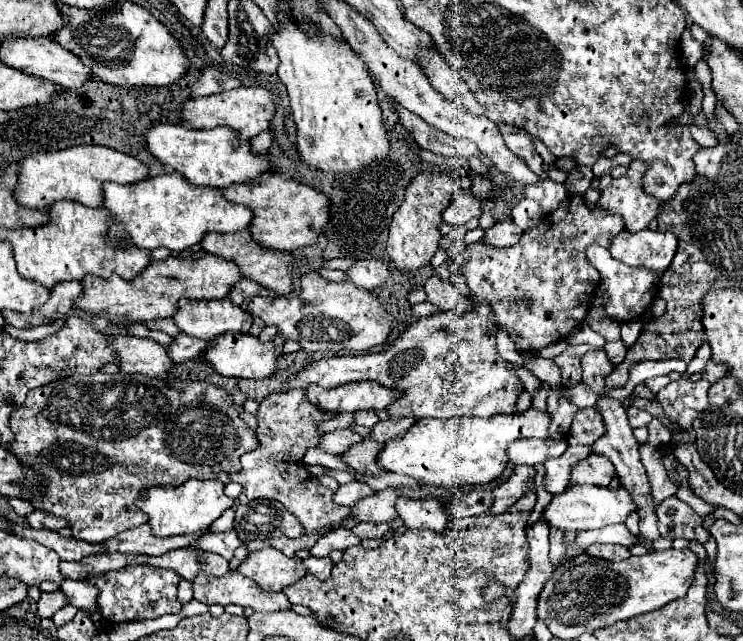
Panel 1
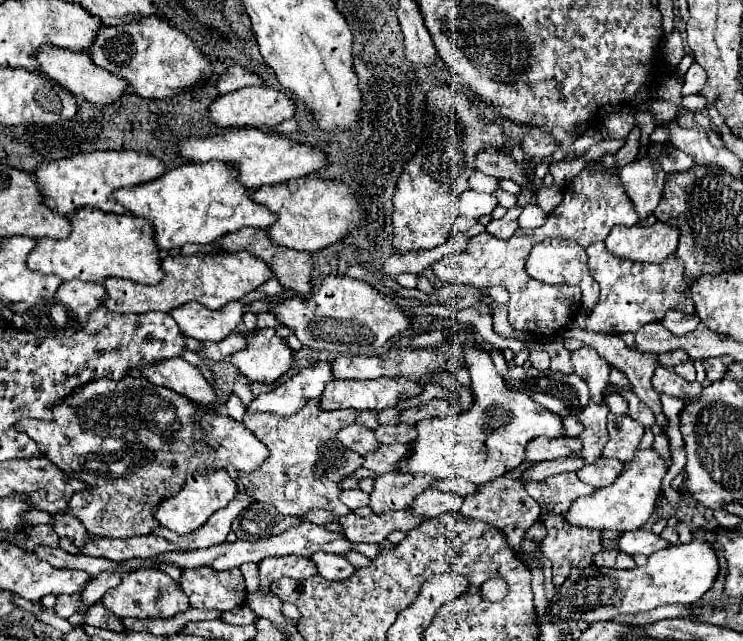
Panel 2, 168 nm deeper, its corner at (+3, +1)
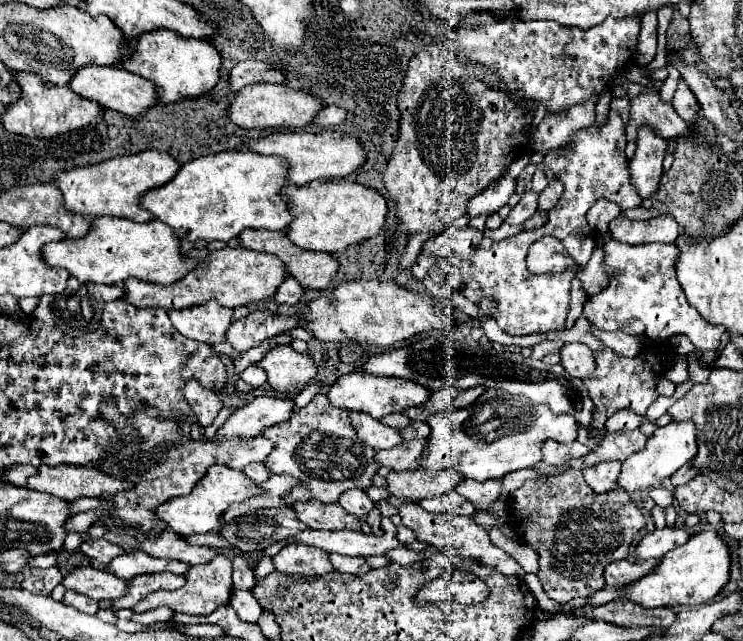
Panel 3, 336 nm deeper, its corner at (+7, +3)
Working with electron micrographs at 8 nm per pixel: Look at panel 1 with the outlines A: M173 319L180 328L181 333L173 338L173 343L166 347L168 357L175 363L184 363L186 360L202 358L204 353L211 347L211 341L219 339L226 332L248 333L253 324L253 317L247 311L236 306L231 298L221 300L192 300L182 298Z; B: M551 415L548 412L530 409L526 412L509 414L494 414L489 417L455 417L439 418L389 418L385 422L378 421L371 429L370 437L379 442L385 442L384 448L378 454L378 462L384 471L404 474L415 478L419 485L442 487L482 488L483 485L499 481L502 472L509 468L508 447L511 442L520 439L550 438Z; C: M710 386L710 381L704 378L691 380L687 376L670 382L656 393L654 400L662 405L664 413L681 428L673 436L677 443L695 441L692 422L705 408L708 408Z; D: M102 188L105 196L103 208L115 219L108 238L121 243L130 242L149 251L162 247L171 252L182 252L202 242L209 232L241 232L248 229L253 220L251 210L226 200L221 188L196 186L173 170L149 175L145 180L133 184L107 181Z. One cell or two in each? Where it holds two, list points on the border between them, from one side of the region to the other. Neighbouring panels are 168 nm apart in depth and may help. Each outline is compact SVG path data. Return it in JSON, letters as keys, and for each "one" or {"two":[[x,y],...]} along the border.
{"A":{"two":[[181,333],[196,338],[210,341]]},"B":{"two":[[417,419],[398,438],[385,443]]},"C":"one","D":"one"}

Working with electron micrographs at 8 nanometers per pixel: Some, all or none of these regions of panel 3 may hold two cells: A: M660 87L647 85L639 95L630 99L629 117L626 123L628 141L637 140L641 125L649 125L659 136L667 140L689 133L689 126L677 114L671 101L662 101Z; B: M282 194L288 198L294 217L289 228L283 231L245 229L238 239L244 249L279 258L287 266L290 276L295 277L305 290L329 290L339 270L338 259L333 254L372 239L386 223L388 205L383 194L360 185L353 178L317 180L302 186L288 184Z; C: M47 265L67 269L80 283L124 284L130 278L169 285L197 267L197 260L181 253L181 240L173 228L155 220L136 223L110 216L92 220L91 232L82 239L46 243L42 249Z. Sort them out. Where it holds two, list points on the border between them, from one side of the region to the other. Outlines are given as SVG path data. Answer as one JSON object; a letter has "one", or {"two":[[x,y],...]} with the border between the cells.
{"A":"one","B":{"two":[[286,230],[288,238],[301,248],[326,251],[332,254]]},"C":"one"}

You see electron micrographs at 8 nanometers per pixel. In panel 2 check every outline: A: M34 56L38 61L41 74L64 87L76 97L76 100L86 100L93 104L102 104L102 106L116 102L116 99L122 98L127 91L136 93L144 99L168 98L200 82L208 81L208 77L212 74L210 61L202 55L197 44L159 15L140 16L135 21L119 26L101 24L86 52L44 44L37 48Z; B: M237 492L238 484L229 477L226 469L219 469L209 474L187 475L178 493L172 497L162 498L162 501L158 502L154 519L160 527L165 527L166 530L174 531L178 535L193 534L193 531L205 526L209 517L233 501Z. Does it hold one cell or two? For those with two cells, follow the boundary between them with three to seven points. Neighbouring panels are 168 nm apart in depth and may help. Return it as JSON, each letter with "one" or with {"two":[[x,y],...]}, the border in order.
{"A":{"two":[[86,52],[98,66],[117,74],[127,84],[129,90]]},"B":"one"}

